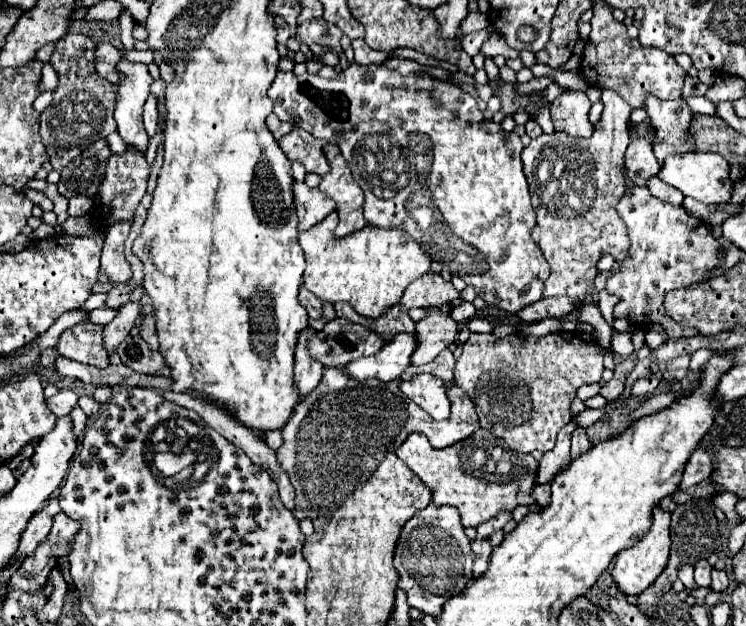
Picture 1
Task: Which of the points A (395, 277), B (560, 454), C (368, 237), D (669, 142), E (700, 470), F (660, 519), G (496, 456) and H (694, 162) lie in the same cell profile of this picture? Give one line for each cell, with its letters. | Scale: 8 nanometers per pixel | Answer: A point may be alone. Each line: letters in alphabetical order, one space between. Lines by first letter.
A C
B
D
E
F
G
H

